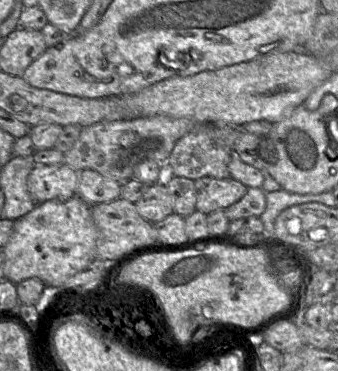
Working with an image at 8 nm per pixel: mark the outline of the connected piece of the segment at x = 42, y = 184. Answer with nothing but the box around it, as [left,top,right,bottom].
[27,163,79,204]

